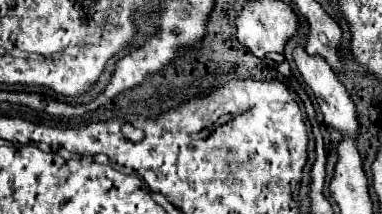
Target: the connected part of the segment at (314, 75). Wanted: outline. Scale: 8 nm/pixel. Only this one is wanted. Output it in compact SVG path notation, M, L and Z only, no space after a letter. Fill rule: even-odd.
M298 45L294 49L294 63L298 67L298 71L302 73L306 85L314 91L316 95L316 101L322 109L322 115L324 115L324 123L338 129L342 135L350 135L354 137L356 135L356 129L358 129L358 121L356 121L356 107L352 103L352 97L348 93L348 89L338 81L338 77L334 75L334 71L330 69L330 65L320 57L320 55L308 55L306 49L302 45Z

